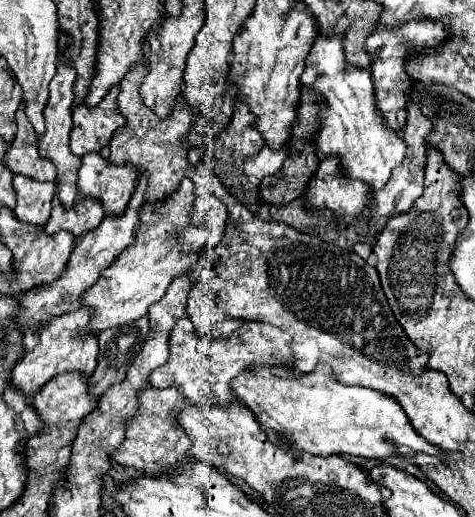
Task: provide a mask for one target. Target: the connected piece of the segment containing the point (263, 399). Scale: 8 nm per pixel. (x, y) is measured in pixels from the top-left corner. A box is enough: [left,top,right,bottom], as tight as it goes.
[231,365,459,463]

